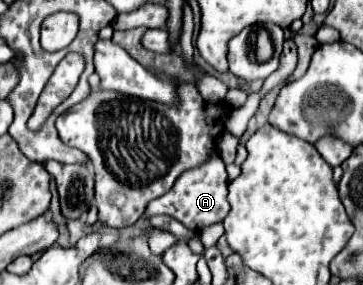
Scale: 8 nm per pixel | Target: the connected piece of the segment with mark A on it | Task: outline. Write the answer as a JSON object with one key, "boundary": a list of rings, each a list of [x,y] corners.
{"boundary":[[[215,155],[211,157],[211,161],[207,161],[207,165],[201,165],[199,169],[183,173],[183,177],[179,177],[179,181],[171,187],[169,193],[151,201],[145,209],[145,217],[151,219],[155,215],[171,215],[177,221],[181,221],[187,229],[199,231],[203,225],[211,225],[227,217],[231,209],[227,201],[227,183],[229,179],[227,179],[225,163],[221,161],[219,155]]]}

